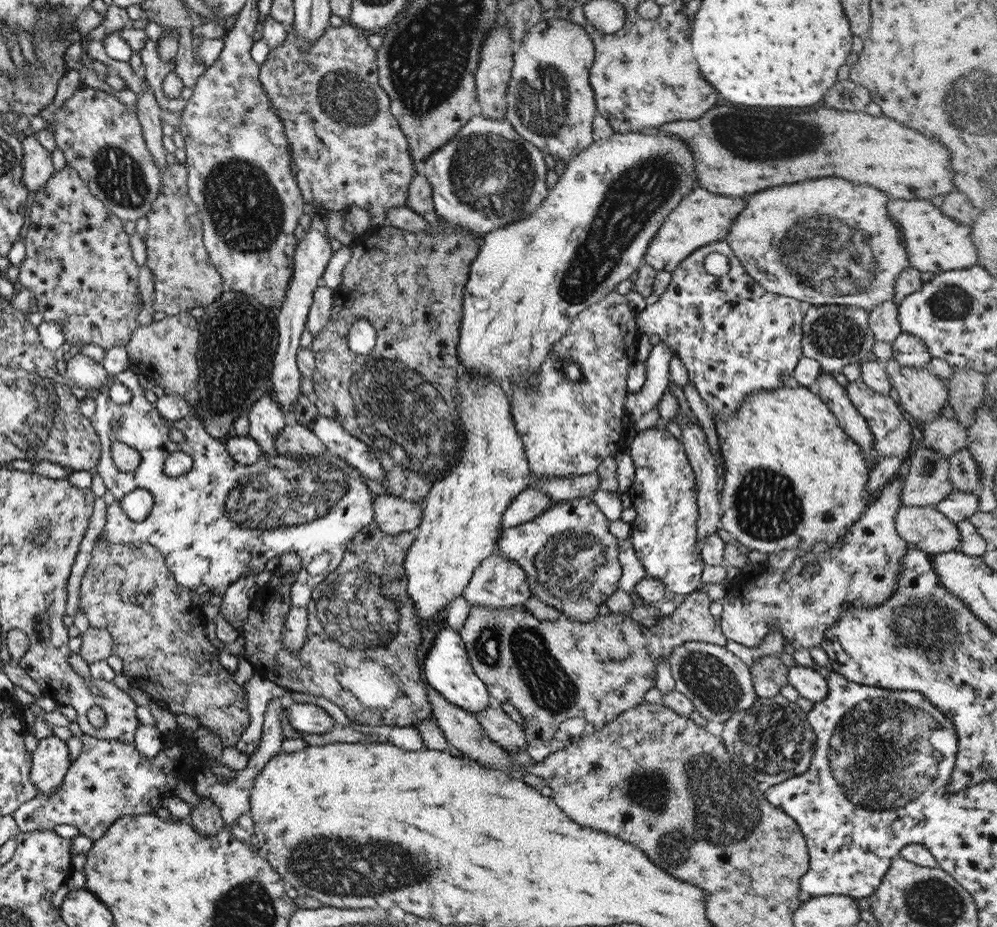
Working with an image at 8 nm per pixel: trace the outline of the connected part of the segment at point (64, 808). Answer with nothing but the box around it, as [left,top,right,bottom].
[11,730,205,841]

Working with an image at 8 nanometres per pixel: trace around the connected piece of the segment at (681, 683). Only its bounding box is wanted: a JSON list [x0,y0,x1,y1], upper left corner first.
[668,642,759,722]

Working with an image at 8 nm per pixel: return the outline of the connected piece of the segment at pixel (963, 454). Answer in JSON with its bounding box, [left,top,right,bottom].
[948,447,980,492]

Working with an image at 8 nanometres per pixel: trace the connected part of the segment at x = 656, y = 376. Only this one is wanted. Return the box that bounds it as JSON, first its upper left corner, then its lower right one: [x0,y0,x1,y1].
[625,343,674,419]

